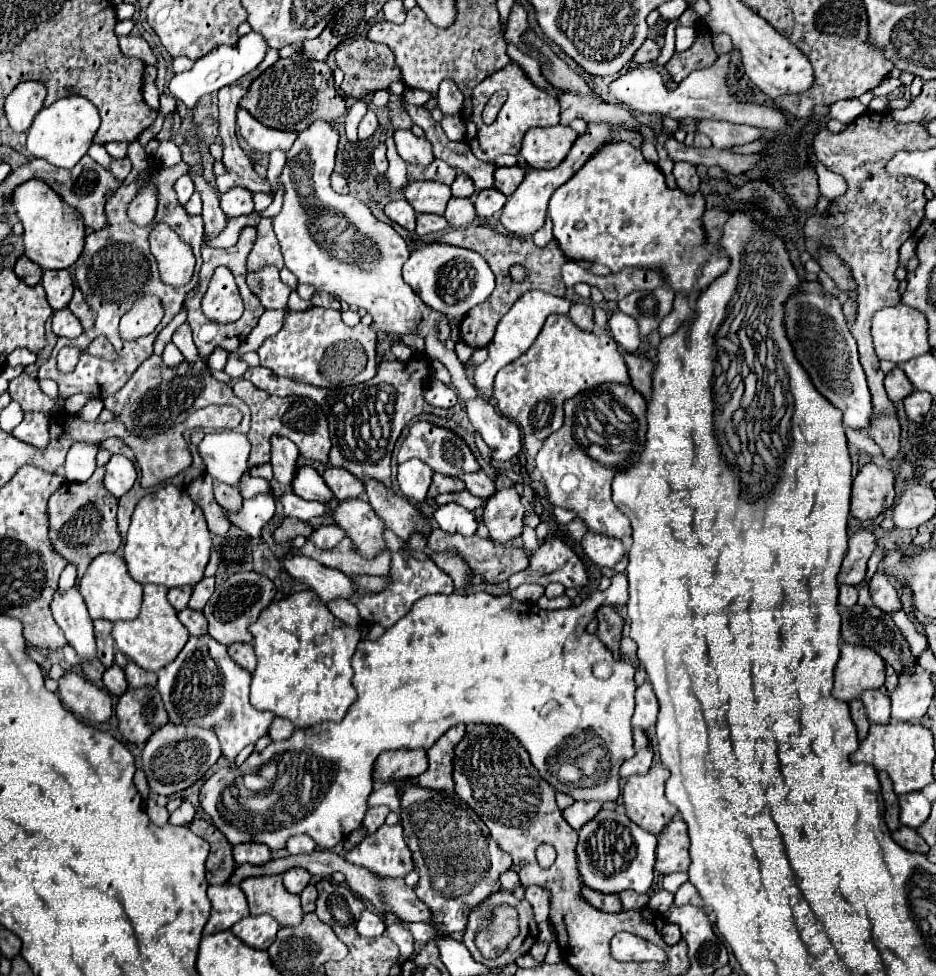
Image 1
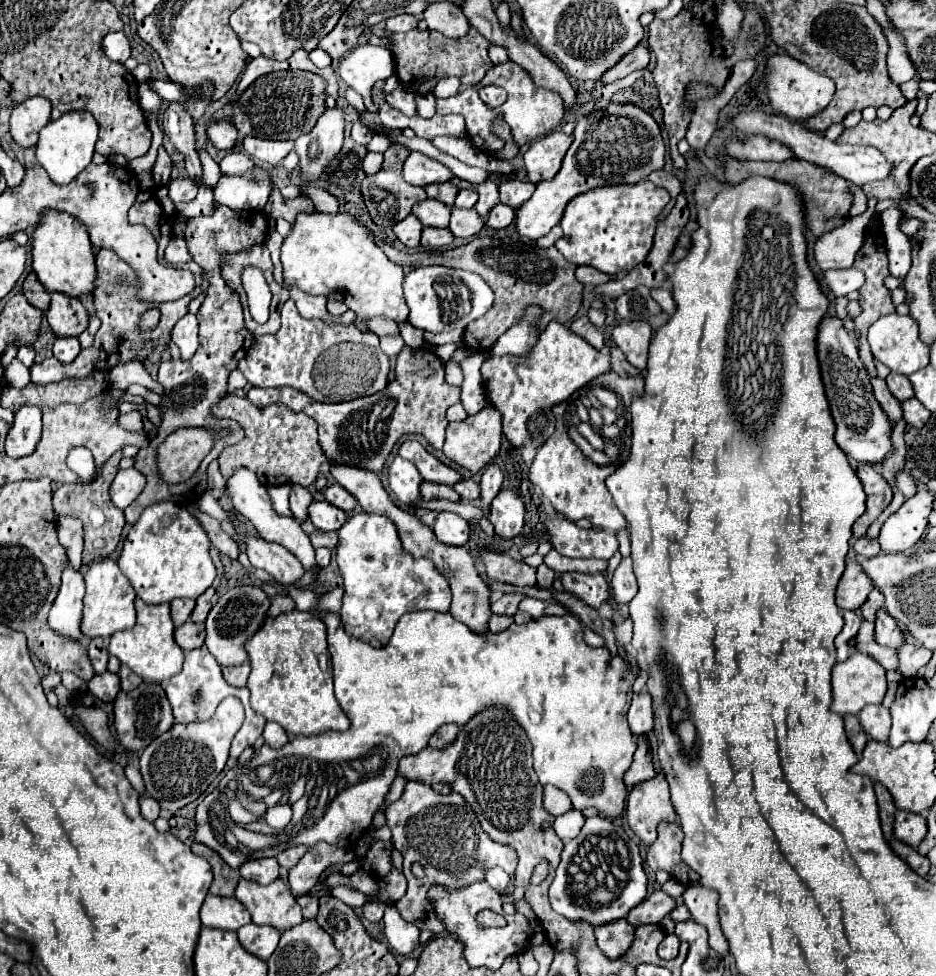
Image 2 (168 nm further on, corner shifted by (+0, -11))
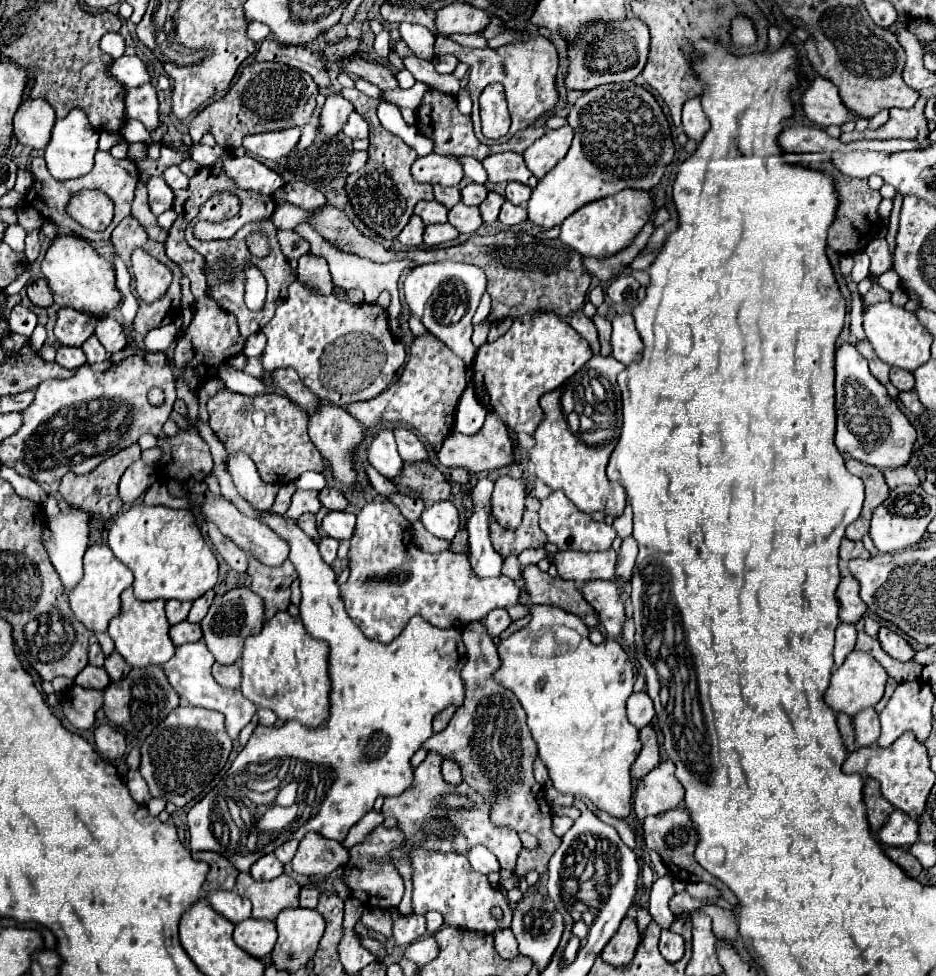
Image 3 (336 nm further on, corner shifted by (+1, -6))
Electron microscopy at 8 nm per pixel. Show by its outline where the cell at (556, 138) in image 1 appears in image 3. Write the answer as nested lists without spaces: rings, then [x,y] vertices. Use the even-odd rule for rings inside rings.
[[[563,126],[559,130],[547,130],[539,140],[535,140],[523,152],[527,168],[537,178],[543,178],[549,170],[555,168],[555,164],[561,158],[565,158],[571,146],[571,140],[573,140],[573,130],[569,126]]]

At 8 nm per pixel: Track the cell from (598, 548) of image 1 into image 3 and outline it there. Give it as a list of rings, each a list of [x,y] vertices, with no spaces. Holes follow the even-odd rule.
[[[551,492],[551,496],[541,502],[539,526],[547,534],[547,540],[555,544],[559,550],[583,550],[583,552],[609,550],[611,542],[617,536],[613,526],[603,524],[603,522],[593,522],[591,516],[579,512],[575,504],[571,504],[571,500],[567,500],[563,492]]]

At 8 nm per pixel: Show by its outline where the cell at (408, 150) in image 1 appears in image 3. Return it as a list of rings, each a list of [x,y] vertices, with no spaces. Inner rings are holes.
[[[429,154],[429,156],[415,160],[415,164],[411,166],[411,176],[417,182],[457,186],[463,178],[463,168],[461,164],[457,164],[455,158]]]

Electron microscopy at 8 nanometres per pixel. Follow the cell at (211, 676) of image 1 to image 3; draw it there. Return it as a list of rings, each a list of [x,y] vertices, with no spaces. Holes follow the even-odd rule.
[[[203,640],[193,642],[193,644],[183,644],[177,648],[175,656],[163,666],[165,676],[169,680],[169,684],[175,688],[175,692],[179,694],[181,702],[187,706],[199,706],[199,708],[209,708],[209,710],[217,710],[221,714],[225,714],[225,726],[227,732],[231,736],[231,740],[237,740],[239,732],[251,722],[251,718],[257,714],[257,706],[247,700],[239,688],[223,688],[213,680],[211,674],[211,666],[215,664],[213,654],[207,650],[207,646],[203,644]]]

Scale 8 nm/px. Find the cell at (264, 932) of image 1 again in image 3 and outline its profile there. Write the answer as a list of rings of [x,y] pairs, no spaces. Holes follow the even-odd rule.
[[[249,918],[235,924],[233,938],[245,952],[253,954],[255,958],[265,958],[267,954],[271,954],[277,942],[277,930],[271,920]]]

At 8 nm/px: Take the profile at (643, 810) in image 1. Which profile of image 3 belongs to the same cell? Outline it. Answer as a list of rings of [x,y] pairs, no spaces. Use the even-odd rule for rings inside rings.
[[[671,760],[661,762],[649,772],[633,794],[633,810],[639,822],[649,814],[661,814],[677,808],[683,800],[683,786],[675,776],[675,764]]]

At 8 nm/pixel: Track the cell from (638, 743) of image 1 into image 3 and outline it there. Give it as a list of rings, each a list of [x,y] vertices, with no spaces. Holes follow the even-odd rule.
[[[645,726],[639,730],[639,738],[643,742],[643,748],[631,766],[631,778],[633,780],[641,780],[659,764],[659,744],[657,744],[655,730],[651,726]]]

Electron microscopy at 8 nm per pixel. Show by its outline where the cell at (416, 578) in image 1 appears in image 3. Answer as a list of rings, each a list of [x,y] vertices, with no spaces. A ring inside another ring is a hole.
[[[389,500],[369,502],[357,514],[347,558],[351,572],[341,586],[341,598],[349,618],[367,638],[391,642],[415,614],[437,628],[461,628],[465,622],[485,618],[495,608],[519,604],[519,586],[511,578],[503,574],[497,578],[479,578],[471,572],[465,554],[451,550],[427,554],[413,544],[409,528],[409,520]]]

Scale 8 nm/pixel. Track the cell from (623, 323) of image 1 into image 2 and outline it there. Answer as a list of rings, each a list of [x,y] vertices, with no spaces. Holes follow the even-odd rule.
[[[624,321],[614,327],[612,341],[622,349],[630,365],[644,371],[646,359],[648,359],[650,335],[652,335],[652,329],[646,321]]]

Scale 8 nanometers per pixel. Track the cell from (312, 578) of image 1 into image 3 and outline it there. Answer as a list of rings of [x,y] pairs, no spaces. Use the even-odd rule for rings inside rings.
[[[207,498],[201,504],[201,510],[207,516],[207,520],[211,520],[211,522],[215,522],[219,526],[221,534],[231,538],[239,548],[243,548],[247,554],[251,554],[261,564],[265,564],[265,566],[281,566],[287,560],[287,556],[289,556],[287,542],[281,540],[275,532],[271,532],[271,528],[267,528],[259,520],[241,514],[229,500],[225,500],[225,498]]]

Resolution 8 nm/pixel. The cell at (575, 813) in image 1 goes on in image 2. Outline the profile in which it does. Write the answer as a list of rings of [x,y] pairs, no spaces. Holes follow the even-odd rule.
[[[574,809],[574,811],[568,811],[568,813],[560,815],[560,817],[556,817],[554,831],[562,841],[570,841],[580,833],[582,825],[584,825],[584,817],[582,817],[580,811]]]

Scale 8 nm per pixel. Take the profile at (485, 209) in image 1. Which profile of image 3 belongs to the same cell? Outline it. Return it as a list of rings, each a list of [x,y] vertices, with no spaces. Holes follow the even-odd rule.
[[[505,202],[501,206],[501,212],[499,212],[499,222],[505,224],[505,226],[513,226],[513,224],[519,224],[527,218],[527,210],[521,208],[521,206],[513,206],[511,202]]]

